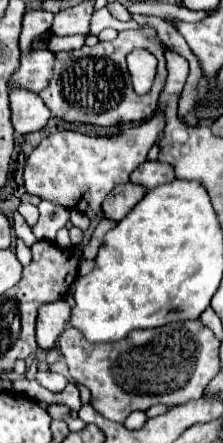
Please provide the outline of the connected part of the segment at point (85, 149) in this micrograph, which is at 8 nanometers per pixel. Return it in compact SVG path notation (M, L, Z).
M157 111L147 123L131 127L117 137L89 137L75 131L57 131L45 137L27 159L25 189L69 209L85 213L95 219L101 213L101 203L115 189L115 185L127 183L135 167L147 161L147 153L153 147L157 135L165 129L165 113Z

